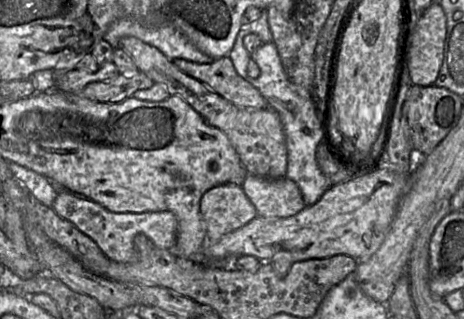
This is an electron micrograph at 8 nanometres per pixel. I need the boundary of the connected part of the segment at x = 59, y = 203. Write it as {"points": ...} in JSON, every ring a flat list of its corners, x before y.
{"points":[[66,190,57,192,51,208,58,216,72,223,80,232,92,239,109,260,119,263,135,263,138,260,138,253,134,247,134,238,137,234,145,234,158,248,163,250,172,250,178,235,178,220,169,211,111,212,98,203]]}

